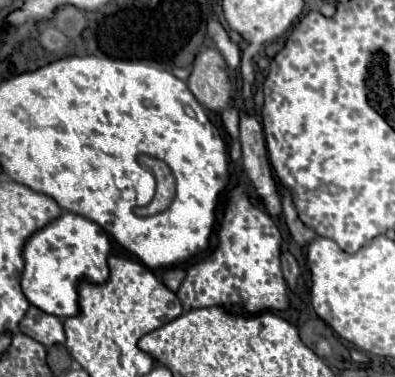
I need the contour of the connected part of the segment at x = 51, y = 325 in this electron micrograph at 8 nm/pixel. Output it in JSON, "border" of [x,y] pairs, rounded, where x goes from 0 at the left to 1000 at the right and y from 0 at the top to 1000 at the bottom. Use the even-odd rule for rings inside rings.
{"border":[[[76,814],[56,846],[51,878],[66,883],[71,894],[86,894],[101,905],[111,920],[162,910],[162,873],[157,873],[157,846],[127,830],[111,830],[96,814]]]}

